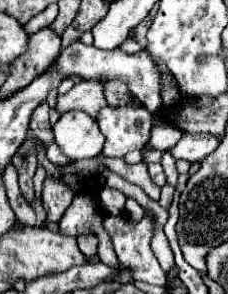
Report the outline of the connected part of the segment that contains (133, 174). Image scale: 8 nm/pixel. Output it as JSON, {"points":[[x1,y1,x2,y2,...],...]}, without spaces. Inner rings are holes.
{"points":[[100,154,98,158,104,162,106,168,116,170,116,174,120,174,124,180,128,180,130,184,140,186,140,188,146,192,146,196,148,196,150,200,154,200,154,202,160,200,160,186,156,186,156,184,150,180,144,162,130,166,130,164,126,164,126,162,120,160,120,158,114,158,114,160,112,160,112,158,106,158,104,154]]}

